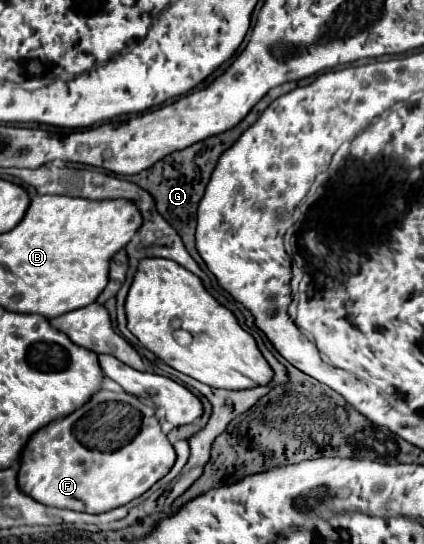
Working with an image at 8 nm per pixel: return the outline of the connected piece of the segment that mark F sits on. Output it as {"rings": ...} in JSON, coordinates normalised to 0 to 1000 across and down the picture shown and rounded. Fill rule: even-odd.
{"rings":[[[236,717],[208,735],[208,743],[165,765],[104,783],[71,805],[47,842],[42,893],[57,901],[57,908],[85,915],[104,930],[231,945],[302,926],[307,919],[340,908],[358,890],[401,868],[410,849],[415,831],[392,798],[377,790],[368,754],[354,743],[340,743],[311,724]]]}

